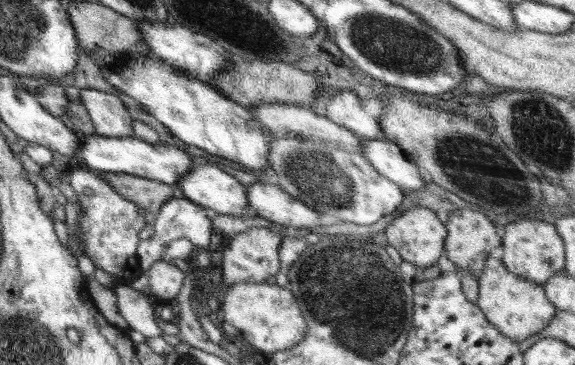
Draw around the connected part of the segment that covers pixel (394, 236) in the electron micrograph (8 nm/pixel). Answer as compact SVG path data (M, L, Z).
M411 207L392 220L391 224L384 230L388 237L388 243L400 253L403 261L413 264L415 267L434 266L444 249L444 242L447 236L445 223L442 223L438 216L427 207Z

